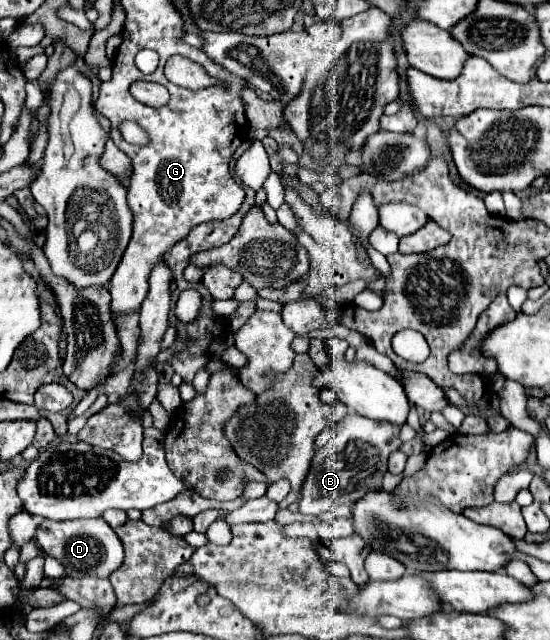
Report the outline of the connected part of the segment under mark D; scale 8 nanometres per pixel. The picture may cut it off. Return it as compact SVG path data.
M45 519L37 529L37 541L49 557L55 557L67 571L67 577L101 577L107 579L123 561L123 545L117 533L99 519L77 521L49 521Z

